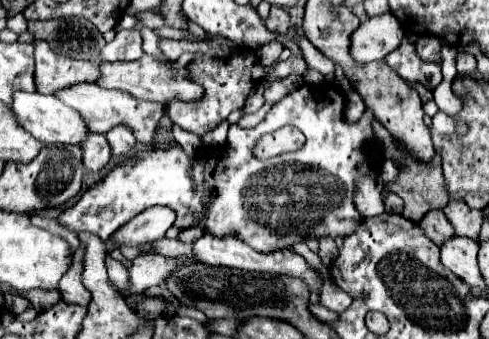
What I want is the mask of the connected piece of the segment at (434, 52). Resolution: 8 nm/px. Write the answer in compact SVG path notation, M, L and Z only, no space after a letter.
M420 36L416 40L416 52L418 52L418 58L422 62L432 62L432 64L442 64L442 56L440 56L440 40L434 38L434 36Z

